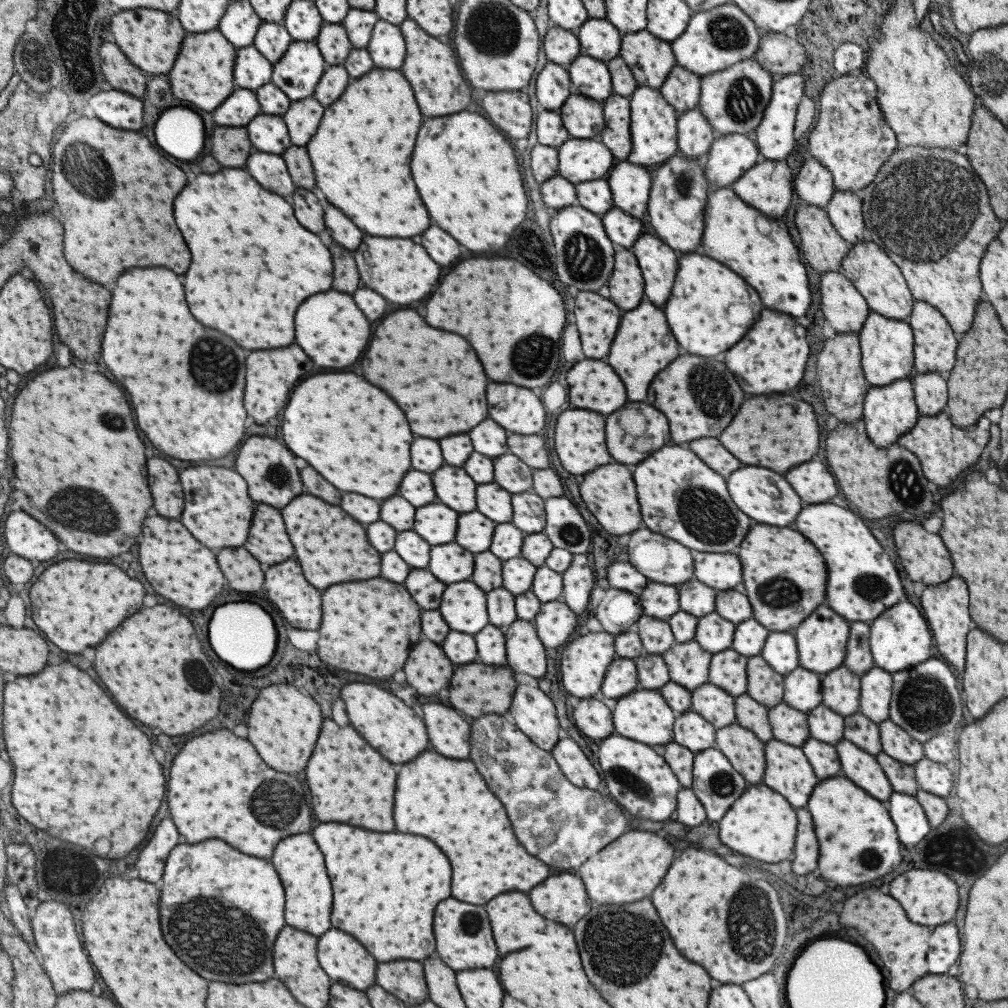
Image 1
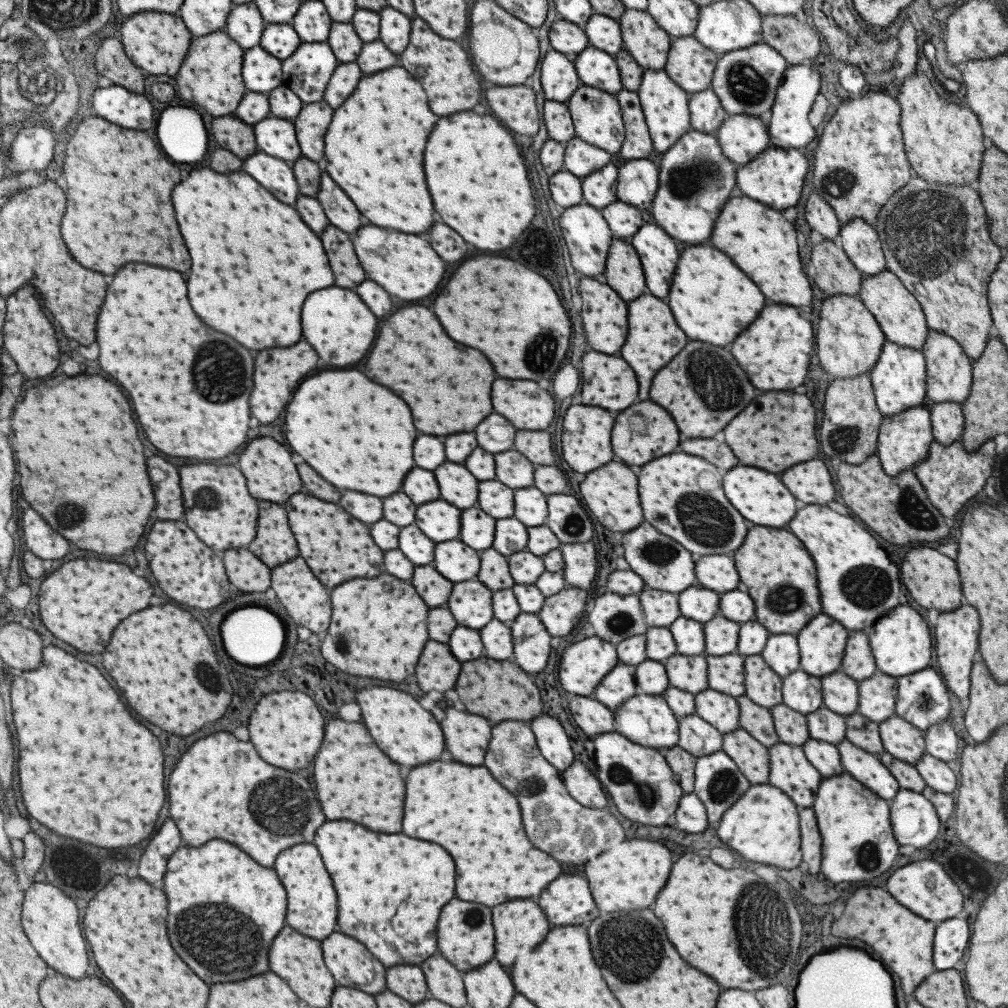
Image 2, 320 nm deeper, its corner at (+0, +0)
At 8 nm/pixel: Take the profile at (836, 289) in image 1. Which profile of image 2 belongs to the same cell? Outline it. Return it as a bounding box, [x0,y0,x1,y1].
[815,294,886,378]

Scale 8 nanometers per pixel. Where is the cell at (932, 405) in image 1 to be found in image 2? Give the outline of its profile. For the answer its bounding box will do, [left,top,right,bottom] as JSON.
[926,402,964,445]

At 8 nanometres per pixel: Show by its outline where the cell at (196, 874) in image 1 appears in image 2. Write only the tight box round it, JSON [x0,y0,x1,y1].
[163,840,285,984]

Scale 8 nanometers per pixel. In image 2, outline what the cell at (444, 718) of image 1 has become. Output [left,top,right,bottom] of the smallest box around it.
[439,708,489,766]

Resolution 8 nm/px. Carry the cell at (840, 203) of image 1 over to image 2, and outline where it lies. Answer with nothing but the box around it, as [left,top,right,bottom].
[836,218,886,276]

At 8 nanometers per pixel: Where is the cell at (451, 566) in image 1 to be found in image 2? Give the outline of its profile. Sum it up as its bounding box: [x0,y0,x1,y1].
[433,540,480,583]

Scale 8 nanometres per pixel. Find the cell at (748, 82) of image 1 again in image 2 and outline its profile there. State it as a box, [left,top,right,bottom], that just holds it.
[709,42,787,117]

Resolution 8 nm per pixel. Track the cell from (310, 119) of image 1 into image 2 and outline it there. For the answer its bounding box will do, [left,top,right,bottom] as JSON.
[291,99,333,162]

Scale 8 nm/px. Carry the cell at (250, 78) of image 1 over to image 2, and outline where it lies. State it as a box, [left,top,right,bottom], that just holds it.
[241,47,281,93]

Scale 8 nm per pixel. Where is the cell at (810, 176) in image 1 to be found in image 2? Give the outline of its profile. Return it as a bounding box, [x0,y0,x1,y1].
[805,193,841,241]

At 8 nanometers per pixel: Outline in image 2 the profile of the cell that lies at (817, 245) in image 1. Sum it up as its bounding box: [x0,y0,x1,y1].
[809,238,862,297]

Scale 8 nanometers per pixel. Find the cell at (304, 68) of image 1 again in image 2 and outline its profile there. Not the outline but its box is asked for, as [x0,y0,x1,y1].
[280,41,337,104]

